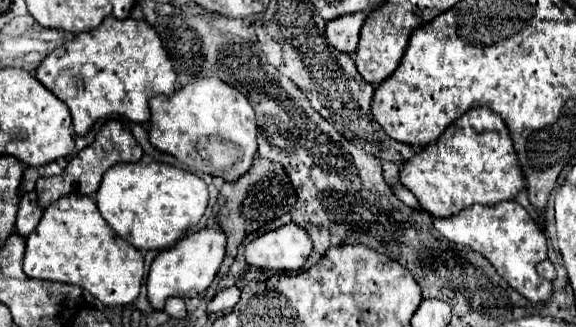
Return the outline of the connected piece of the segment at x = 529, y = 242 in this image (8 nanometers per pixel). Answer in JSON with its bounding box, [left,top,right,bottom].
[434,202,552,302]

